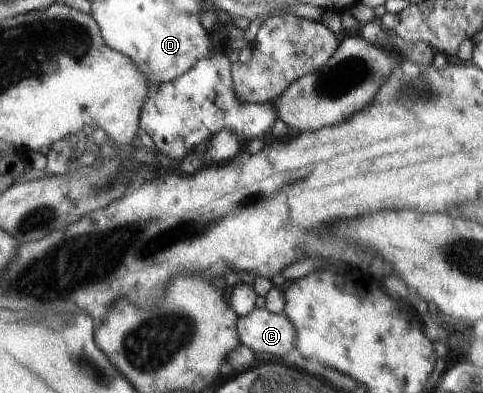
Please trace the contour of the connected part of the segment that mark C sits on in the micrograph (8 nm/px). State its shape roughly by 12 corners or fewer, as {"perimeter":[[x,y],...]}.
{"perimeter":[[254,308],[238,317],[240,345],[282,361],[296,346],[288,316]]}

